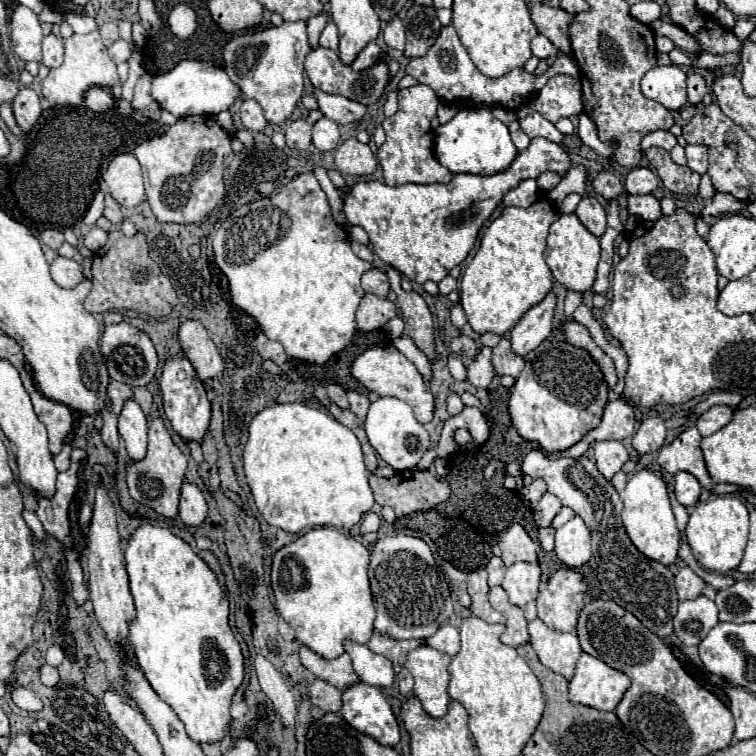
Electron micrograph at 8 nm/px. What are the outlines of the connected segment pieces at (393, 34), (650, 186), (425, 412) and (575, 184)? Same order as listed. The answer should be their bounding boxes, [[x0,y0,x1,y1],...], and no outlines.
[[382,17,404,49],[626,167,658,195],[352,347,434,423],[548,165,586,207]]

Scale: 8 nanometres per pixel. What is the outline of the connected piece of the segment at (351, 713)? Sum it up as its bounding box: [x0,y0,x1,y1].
[340,681,400,745]

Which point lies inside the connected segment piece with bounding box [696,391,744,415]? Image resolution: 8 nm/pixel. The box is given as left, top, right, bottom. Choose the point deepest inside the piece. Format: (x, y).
(732, 400)

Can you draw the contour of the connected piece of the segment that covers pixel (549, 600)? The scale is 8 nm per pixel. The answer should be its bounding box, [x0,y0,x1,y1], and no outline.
[538,567,588,633]

